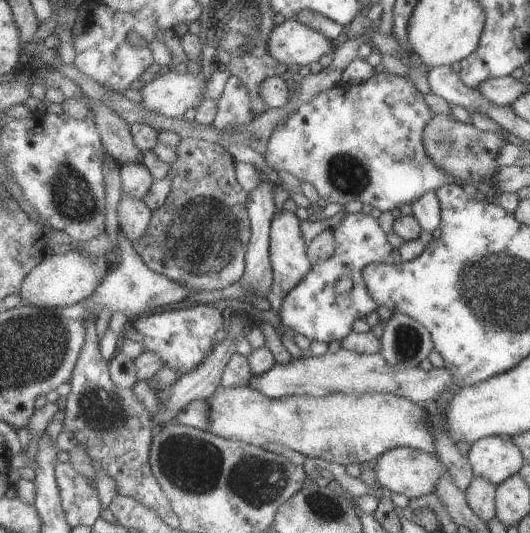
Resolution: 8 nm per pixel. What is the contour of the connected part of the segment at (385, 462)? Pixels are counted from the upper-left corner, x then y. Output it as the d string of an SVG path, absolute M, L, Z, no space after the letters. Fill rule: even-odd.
M408 446L396 447L382 453L376 459L374 467L377 484L388 489L391 493L403 494L409 499L418 498L419 496L433 492L435 489L434 485L444 470L445 466L437 455Z

